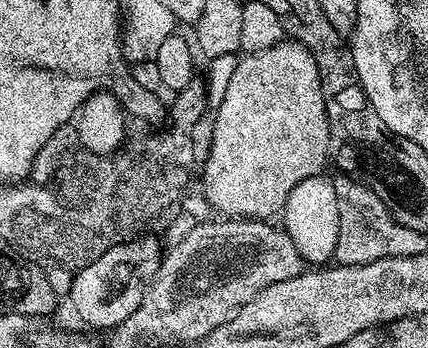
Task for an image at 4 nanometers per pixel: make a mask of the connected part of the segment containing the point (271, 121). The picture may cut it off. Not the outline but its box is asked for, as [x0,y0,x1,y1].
[203,38,329,221]

